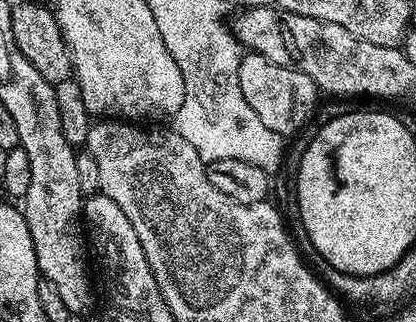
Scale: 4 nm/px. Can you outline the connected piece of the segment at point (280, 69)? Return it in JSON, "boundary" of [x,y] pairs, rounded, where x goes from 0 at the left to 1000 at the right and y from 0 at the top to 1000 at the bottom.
{"boundary":[[[608,161],[584,165],[577,280],[635,388],[680,422],[712,413],[752,360],[769,301],[764,267],[748,242],[731,236],[731,224],[709,217],[702,205],[654,199],[654,186]]]}

